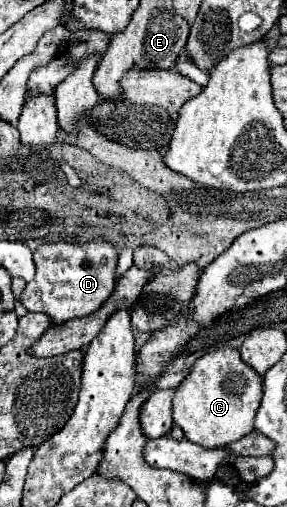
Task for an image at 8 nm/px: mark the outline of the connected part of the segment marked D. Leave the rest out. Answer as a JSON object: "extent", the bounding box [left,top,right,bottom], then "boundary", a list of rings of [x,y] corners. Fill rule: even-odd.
{"extent":[19,239,117,325],"boundary":[[[105,239],[91,243],[45,243],[33,253],[37,275],[27,283],[19,301],[33,313],[45,313],[53,325],[95,313],[115,289],[117,247]]]}

